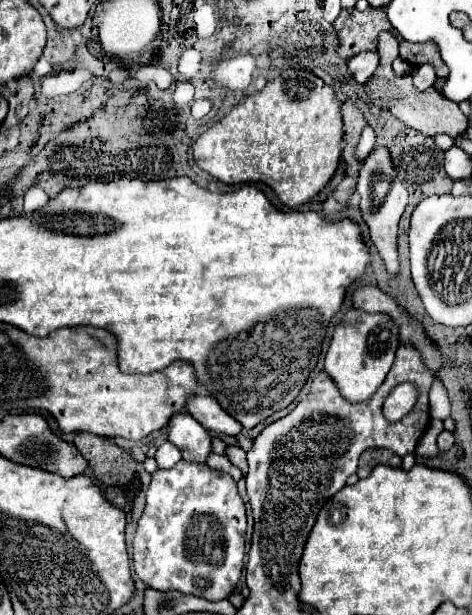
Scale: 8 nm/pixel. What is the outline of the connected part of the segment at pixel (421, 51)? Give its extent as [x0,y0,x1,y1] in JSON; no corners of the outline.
[399,36,449,78]

